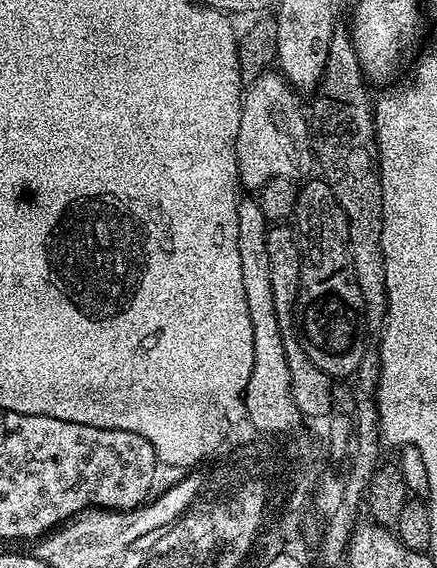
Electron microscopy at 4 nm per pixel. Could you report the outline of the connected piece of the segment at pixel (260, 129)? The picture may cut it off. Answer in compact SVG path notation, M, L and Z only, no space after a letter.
M276 71L264 72L247 86L240 102L236 162L240 185L248 191L258 191L275 177L300 183L313 176L310 121L299 99L297 90Z

